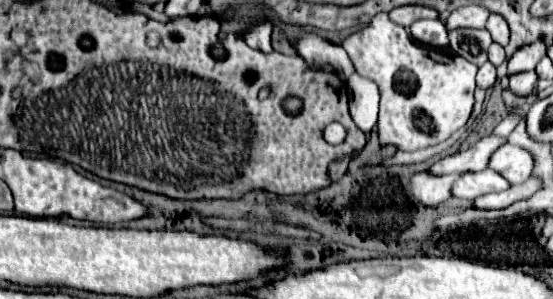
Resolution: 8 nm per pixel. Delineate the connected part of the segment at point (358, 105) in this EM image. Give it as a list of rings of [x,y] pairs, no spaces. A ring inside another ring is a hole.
[[[352,74],[348,86],[352,88],[348,100],[348,110],[352,114],[352,120],[364,134],[370,134],[378,118],[378,100],[380,100],[378,86],[372,80],[362,78],[358,74]]]

